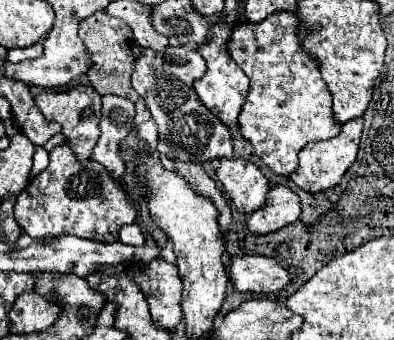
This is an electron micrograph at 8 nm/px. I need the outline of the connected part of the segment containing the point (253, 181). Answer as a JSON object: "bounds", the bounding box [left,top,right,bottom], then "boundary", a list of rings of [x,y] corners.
{"bounds":[217,158,269,214],"boundary":[[[225,158],[221,160],[217,178],[233,198],[239,212],[251,214],[263,206],[269,190],[267,178],[253,162],[243,158]]]}

